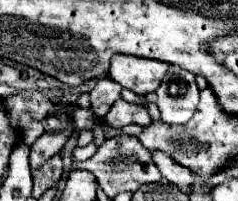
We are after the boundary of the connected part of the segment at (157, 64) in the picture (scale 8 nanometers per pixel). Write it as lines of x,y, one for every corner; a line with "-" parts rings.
115,55
111,59
109,77
123,89
131,89
137,95
147,95
161,85
167,69
167,63
155,59
133,59
131,55

